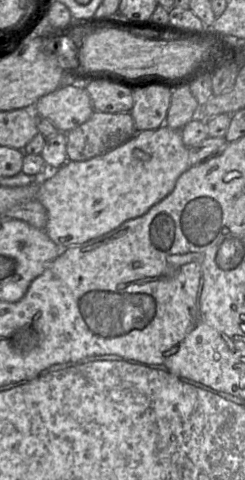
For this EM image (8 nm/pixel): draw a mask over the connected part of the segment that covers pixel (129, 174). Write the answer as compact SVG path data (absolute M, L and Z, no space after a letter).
M166 125L156 130L136 132L118 147L84 161L67 161L63 166L40 179L38 200L46 209L48 222L45 232L60 249L79 245L100 237L124 222L140 217L168 196L175 188L178 178L191 166L188 148L182 141L180 130Z

